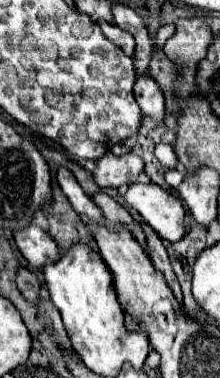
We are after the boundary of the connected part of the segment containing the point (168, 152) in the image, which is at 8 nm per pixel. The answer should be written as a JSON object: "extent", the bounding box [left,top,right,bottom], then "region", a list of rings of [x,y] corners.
{"extent":[156,144,178,170],"region":[[[158,144],[156,146],[156,158],[168,170],[178,168],[178,158],[176,158],[176,152],[174,152],[174,148],[170,144]]]}

